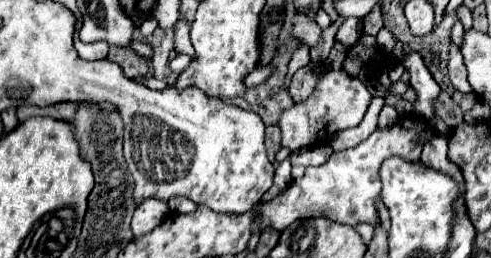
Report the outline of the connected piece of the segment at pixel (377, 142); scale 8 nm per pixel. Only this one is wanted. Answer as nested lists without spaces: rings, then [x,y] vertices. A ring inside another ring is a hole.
[[[413,115],[399,119],[389,129],[375,129],[369,139],[359,143],[353,149],[345,149],[333,153],[331,159],[321,167],[307,167],[301,179],[289,183],[289,187],[279,193],[275,199],[259,203],[259,231],[267,227],[275,231],[283,231],[297,219],[311,219],[311,217],[327,217],[337,223],[345,223],[355,227],[357,223],[371,223],[375,225],[379,215],[375,209],[375,199],[381,195],[381,179],[379,179],[379,165],[391,157],[403,157],[405,161],[419,161],[423,149],[423,137],[431,133],[431,125],[425,117]]]

